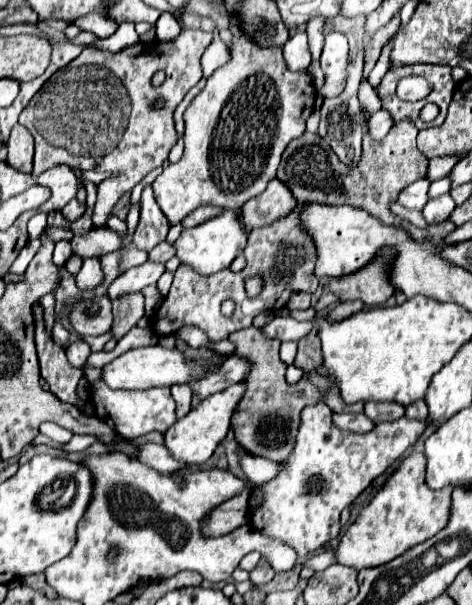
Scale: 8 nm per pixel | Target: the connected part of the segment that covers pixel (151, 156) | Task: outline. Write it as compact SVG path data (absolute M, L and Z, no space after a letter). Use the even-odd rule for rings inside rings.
M182 31L174 41L136 43L120 53L86 47L64 67L64 71L56 71L44 83L19 116L19 123L26 125L36 139L32 175L40 175L56 163L64 163L74 169L98 169L102 173L112 173L112 177L98 186L92 217L96 227L104 225L106 217L112 215L112 207L118 197L124 191L130 191L144 175L168 159L170 149L178 141L174 109L202 79L200 57L210 41L212 33ZM158 69L166 71L166 81L160 87L152 87L150 79ZM88 103L92 103L90 109ZM34 113L36 119L33 119ZM40 135L44 139L40 139Z

